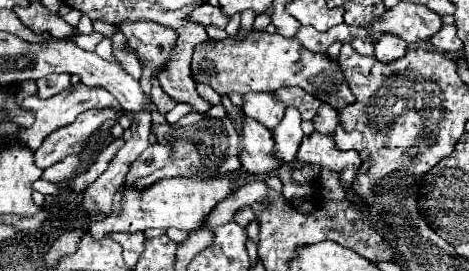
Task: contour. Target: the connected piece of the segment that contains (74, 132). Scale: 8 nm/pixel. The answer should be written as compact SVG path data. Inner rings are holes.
M86 111L76 117L72 125L60 127L54 133L44 139L44 143L34 153L34 163L40 169L46 169L64 157L72 153L80 153L84 149L84 141L106 121L106 119L118 119L120 115L116 111Z

